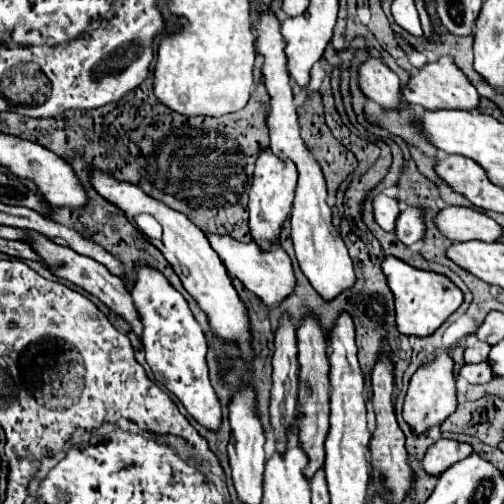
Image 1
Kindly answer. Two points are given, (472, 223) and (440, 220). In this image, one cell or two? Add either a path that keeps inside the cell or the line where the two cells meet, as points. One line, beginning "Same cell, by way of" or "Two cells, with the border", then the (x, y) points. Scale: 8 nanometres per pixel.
Same cell, by way of (456, 223)

